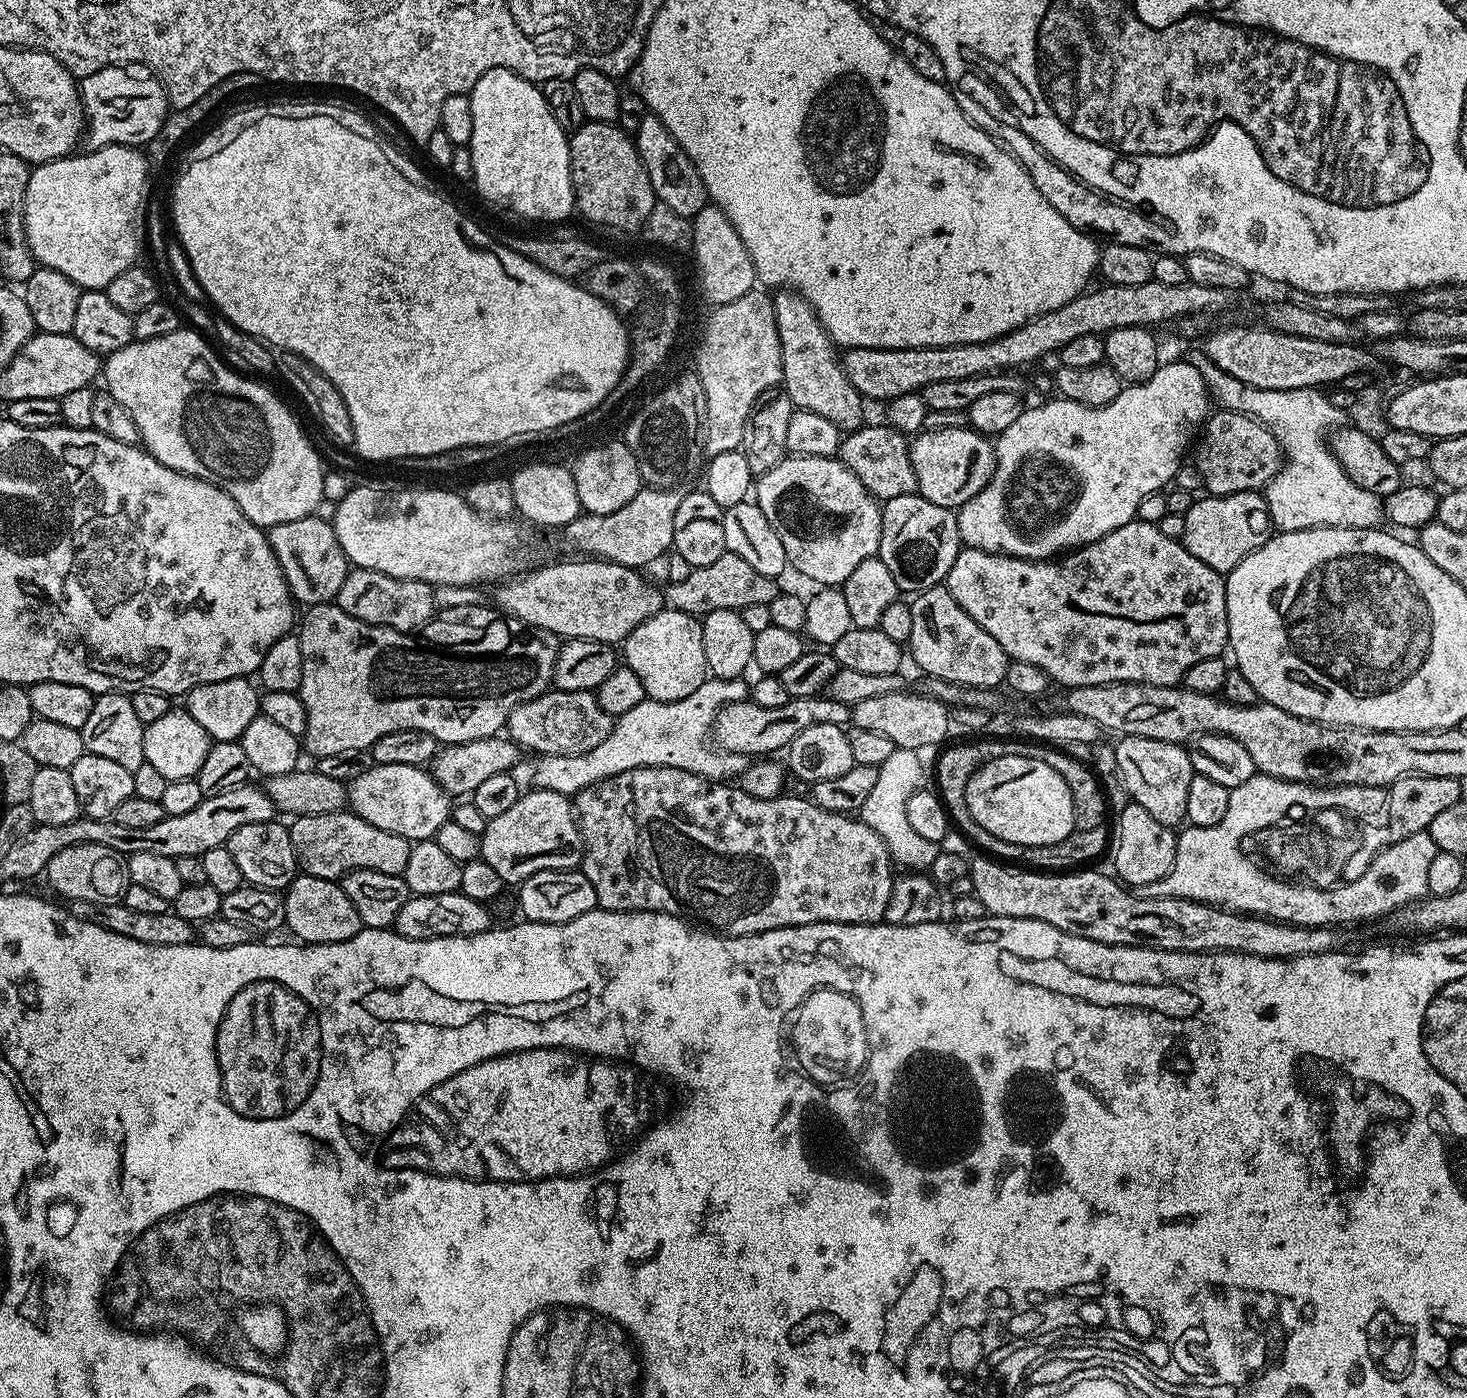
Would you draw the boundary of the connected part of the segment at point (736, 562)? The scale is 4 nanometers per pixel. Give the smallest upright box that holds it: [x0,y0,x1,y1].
[663,550,778,618]

